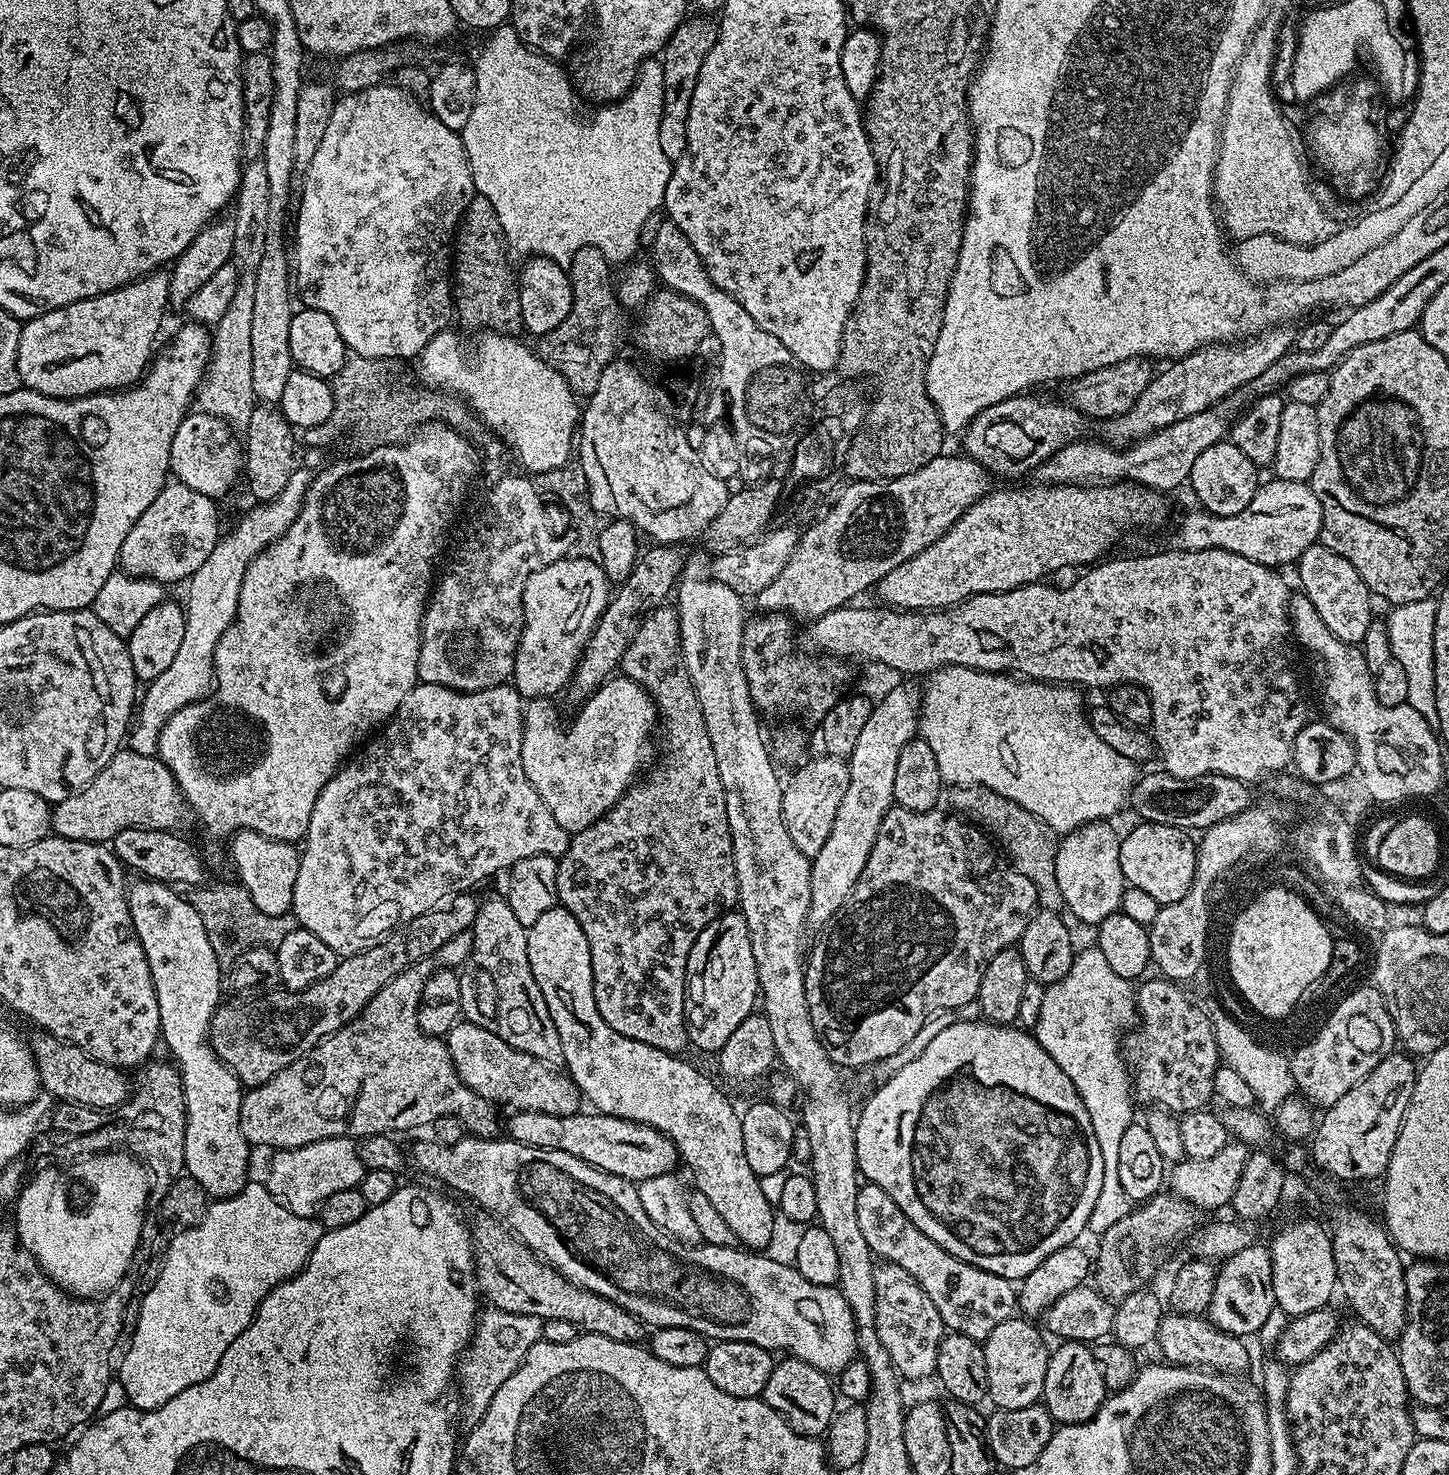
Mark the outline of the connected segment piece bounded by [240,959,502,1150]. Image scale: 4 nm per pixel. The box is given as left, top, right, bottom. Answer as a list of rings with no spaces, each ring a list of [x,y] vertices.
[[[431,959],[419,960],[417,964],[406,966],[406,970],[402,970],[402,974],[394,974],[394,978],[390,978],[390,982],[386,982],[386,986],[382,986],[382,990],[378,990],[378,994],[374,994],[374,998],[370,998],[370,1002],[360,1011],[360,1015],[355,1016],[350,1023],[345,1024],[334,1035],[328,1036],[320,1043],[315,1044],[302,1058],[290,1062],[290,1066],[286,1066],[286,1070],[278,1070],[278,1074],[274,1074],[274,1078],[270,1078],[264,1084],[249,1087],[244,1092],[242,1110],[240,1111],[242,1134],[246,1138],[248,1145],[256,1147],[257,1144],[260,1148],[283,1150],[306,1146],[310,1142],[318,1142],[322,1138],[334,1138],[335,1136],[363,1138],[365,1136],[397,1134],[396,1132],[408,1132],[411,1128],[427,1129],[436,1119],[443,1116],[453,1116],[460,1120],[464,1125],[465,1133],[481,1136],[487,1140],[499,1137],[502,1132],[502,1116],[500,1120],[499,1114],[496,1113],[498,1111],[497,1105],[493,1101],[482,1098],[474,1090],[470,1090],[470,1086],[466,1086],[462,1082],[462,1078],[450,1058],[450,1050],[447,1043],[439,1036],[426,1035],[422,1030],[422,1026],[418,1026],[416,1021],[422,986],[430,978],[432,971],[434,971],[434,964],[432,963]]]

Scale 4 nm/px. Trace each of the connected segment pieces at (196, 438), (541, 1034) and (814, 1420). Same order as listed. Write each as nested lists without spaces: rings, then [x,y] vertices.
[[[199,410],[191,411],[184,416],[175,431],[171,443],[169,471],[179,482],[190,486],[200,494],[206,494],[215,500],[222,499],[242,474],[243,453],[239,443],[234,442],[231,425],[218,417]]]
[[[500,895],[479,901],[470,931],[472,954],[460,976],[463,1019],[482,1026],[482,1030],[490,1030],[490,1034],[498,1034],[514,1050],[522,1050],[547,1064],[559,1065],[564,1058],[562,1042],[554,1018],[550,1018],[546,998],[542,998],[542,990],[538,990],[538,982],[534,982],[530,970],[528,929],[518,922],[507,899]]]
[[[784,1358],[773,1363],[770,1382],[766,1382],[762,1398],[778,1414],[788,1419],[788,1424],[803,1436],[823,1437],[831,1426],[834,1415],[838,1412],[838,1392],[830,1381],[829,1373],[810,1366],[810,1362],[802,1362],[795,1358]]]

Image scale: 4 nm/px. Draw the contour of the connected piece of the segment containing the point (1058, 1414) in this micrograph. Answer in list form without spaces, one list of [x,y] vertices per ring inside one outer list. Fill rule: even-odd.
[[[1069,1340],[1057,1345],[1057,1348],[1055,1345],[1051,1349],[1048,1358],[1042,1403],[1057,1425],[1081,1424],[1092,1420],[1110,1392],[1104,1380],[1104,1367],[1087,1343]]]

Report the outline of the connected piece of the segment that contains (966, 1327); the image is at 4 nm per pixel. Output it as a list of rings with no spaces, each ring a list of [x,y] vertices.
[[[861,1183],[858,1190],[858,1223],[873,1257],[886,1264],[902,1266],[902,1270],[906,1270],[906,1274],[910,1274],[910,1278],[926,1290],[948,1332],[966,1334],[966,1338],[982,1342],[994,1326],[1002,1326],[1002,1322],[1013,1319],[1018,1308],[1017,1285],[942,1250],[934,1238],[926,1238],[926,1234],[922,1234],[922,1230],[918,1230],[918,1226],[914,1226],[902,1210],[898,1210],[898,1202],[894,1202],[882,1186]]]

